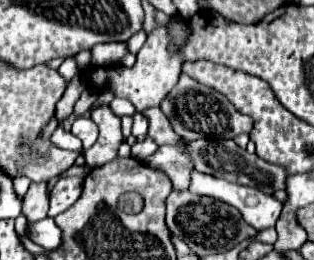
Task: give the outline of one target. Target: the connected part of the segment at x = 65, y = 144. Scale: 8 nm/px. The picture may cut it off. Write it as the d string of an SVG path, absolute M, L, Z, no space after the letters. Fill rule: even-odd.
M58 127L58 129L52 133L50 141L52 141L56 147L60 147L60 149L72 149L72 151L82 149L80 139L78 139L78 137L74 137L70 131L64 131L62 127Z

